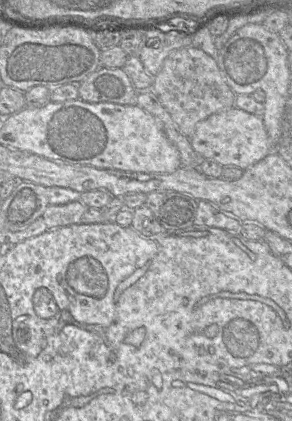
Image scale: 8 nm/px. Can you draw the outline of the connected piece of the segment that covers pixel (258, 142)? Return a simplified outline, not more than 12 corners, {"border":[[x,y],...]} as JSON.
{"border":[[236,106],[198,122],[200,159],[242,170],[274,150],[262,117]]}

